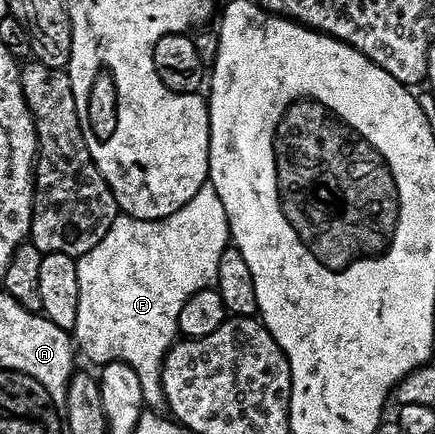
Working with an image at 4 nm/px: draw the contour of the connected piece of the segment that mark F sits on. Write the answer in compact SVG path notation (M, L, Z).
M207 181L183 205L183 209L175 209L162 219L136 219L124 213L118 213L115 221L111 221L111 229L103 233L103 241L95 245L87 253L76 256L79 273L79 313L75 317L71 335L76 346L96 365L104 365L111 361L123 361L139 373L139 385L143 385L145 407L161 409L165 407L165 394L161 388L161 362L169 352L179 332L179 309L187 305L187 301L199 289L216 284L219 272L219 259L230 246L229 222L223 209L223 201L219 201L219 193Z

